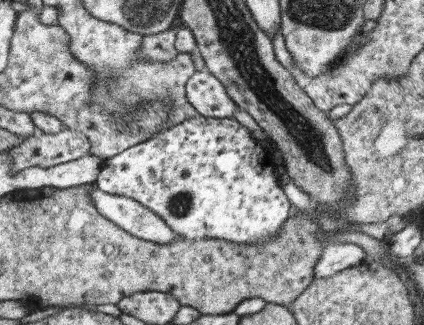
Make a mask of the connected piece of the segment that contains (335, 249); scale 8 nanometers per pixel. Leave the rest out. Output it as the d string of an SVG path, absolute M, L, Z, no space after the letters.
M328 244L322 249L322 254L313 266L313 275L317 278L329 278L339 271L360 265L367 256L356 244Z

